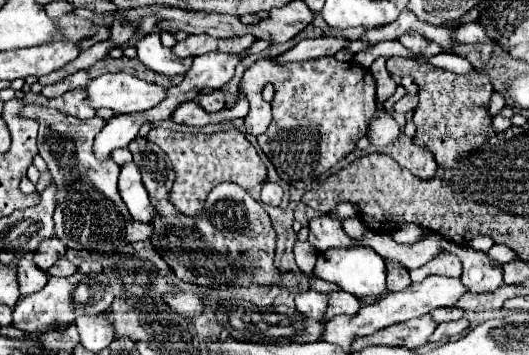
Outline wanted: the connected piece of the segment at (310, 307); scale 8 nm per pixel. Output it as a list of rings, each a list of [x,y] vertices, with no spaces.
[[[308,289],[308,291],[302,291],[296,295],[296,309],[304,317],[322,321],[324,313],[326,313],[326,305],[328,305],[326,299],[328,299],[328,293],[316,293],[316,291]]]

